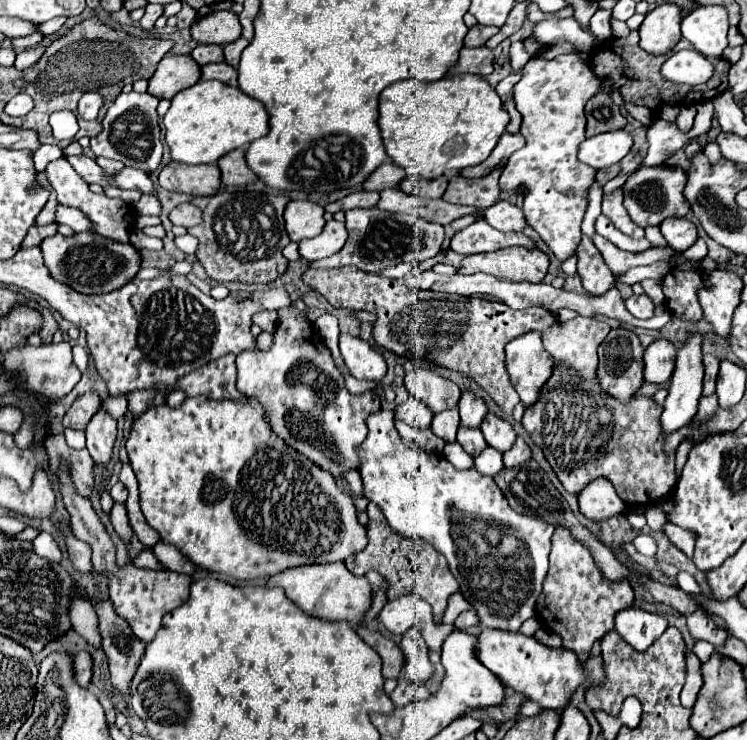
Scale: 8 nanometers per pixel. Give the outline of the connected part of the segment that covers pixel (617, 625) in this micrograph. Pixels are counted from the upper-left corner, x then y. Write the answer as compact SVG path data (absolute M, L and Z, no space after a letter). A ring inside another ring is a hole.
M630 606L614 616L614 630L636 650L646 650L656 638L664 634L668 622L658 616L650 614L642 608Z

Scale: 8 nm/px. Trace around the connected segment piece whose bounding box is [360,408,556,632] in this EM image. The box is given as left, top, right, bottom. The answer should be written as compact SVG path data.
M382 408L366 420L368 438L360 446L360 474L364 482L364 496L382 508L388 524L398 534L406 538L426 540L446 556L450 572L460 584L460 592L480 618L480 626L512 632L520 630L522 622L534 616L534 602L542 592L542 582L548 572L550 538L556 526L540 518L530 518L510 510L506 496L502 496L502 490L498 490L492 476L480 474L476 468L460 472L444 456L438 458L432 452L424 452L404 442L404 438L394 428L392 414L394 412L390 408Z

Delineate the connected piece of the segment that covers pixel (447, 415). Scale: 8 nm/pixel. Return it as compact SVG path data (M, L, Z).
M444 410L434 414L432 420L432 432L440 438L444 438L446 442L456 442L456 430L460 426L460 418L458 418L458 410Z

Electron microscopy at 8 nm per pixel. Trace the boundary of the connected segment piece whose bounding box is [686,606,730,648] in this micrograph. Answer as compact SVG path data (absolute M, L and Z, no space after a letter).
M698 606L698 610L688 614L686 618L688 618L688 630L694 640L708 640L716 648L722 648L730 638L730 634L712 620L712 616L706 612L704 606Z

